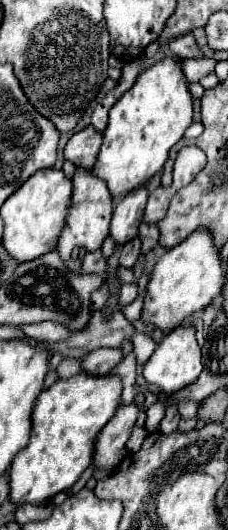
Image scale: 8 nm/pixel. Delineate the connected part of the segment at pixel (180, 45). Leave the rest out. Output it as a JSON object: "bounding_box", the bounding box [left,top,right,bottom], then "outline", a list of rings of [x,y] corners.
{"bounding_box":[169,32,203,58],"outline":[[[191,32],[181,34],[181,36],[177,36],[177,38],[171,38],[171,40],[169,40],[169,48],[171,48],[175,54],[179,54],[181,58],[203,58],[203,54],[201,54],[199,46],[195,44],[195,38],[193,38]]]}

